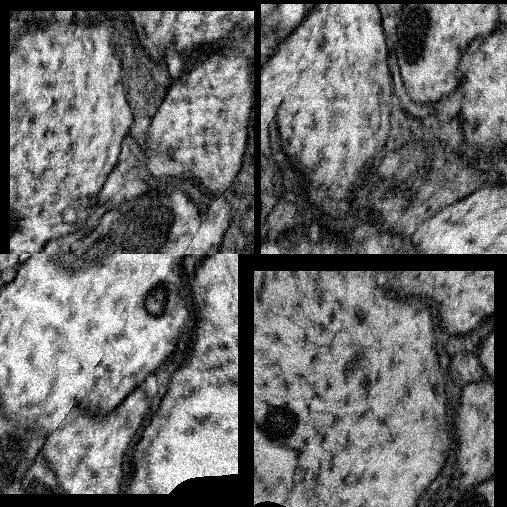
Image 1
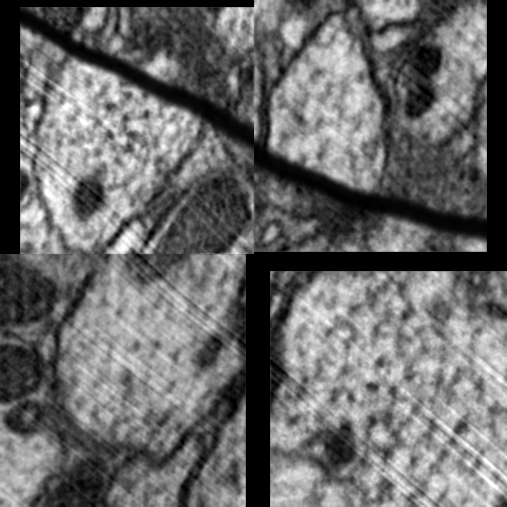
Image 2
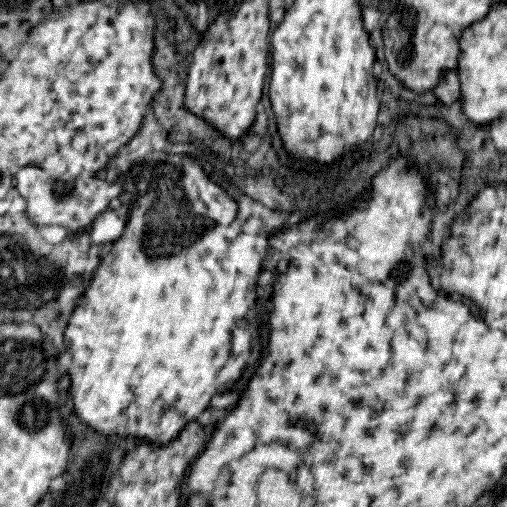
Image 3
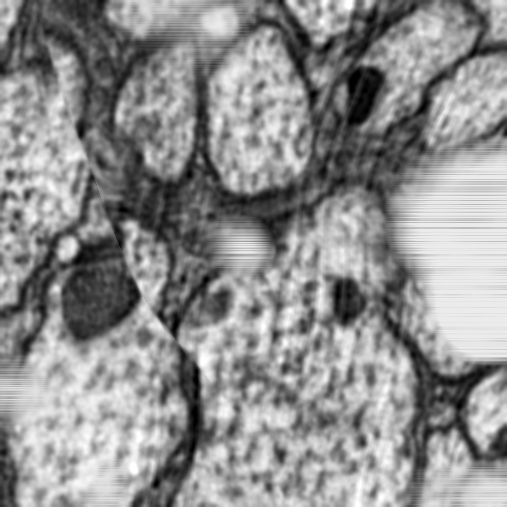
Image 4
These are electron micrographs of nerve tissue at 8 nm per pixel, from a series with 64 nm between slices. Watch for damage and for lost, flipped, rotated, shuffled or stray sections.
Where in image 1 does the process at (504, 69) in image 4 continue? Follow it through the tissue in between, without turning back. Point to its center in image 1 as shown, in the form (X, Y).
(505, 82)

